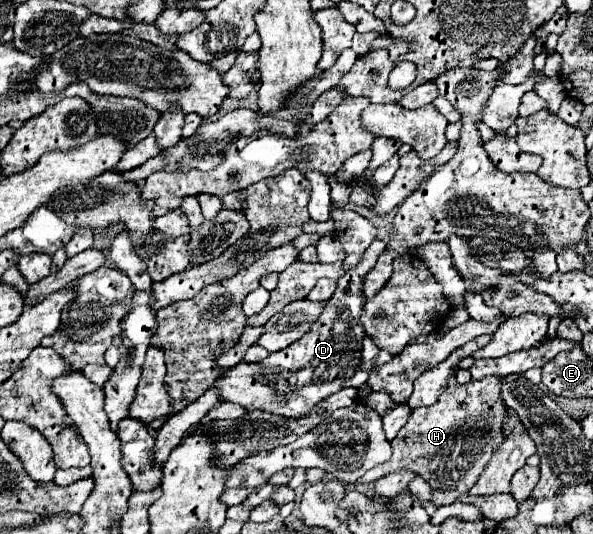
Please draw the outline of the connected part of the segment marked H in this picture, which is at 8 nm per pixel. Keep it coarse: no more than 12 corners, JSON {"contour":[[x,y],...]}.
{"contour":[[502,377],[414,409],[392,459],[358,485],[410,469],[436,507],[480,479],[504,441]]}

